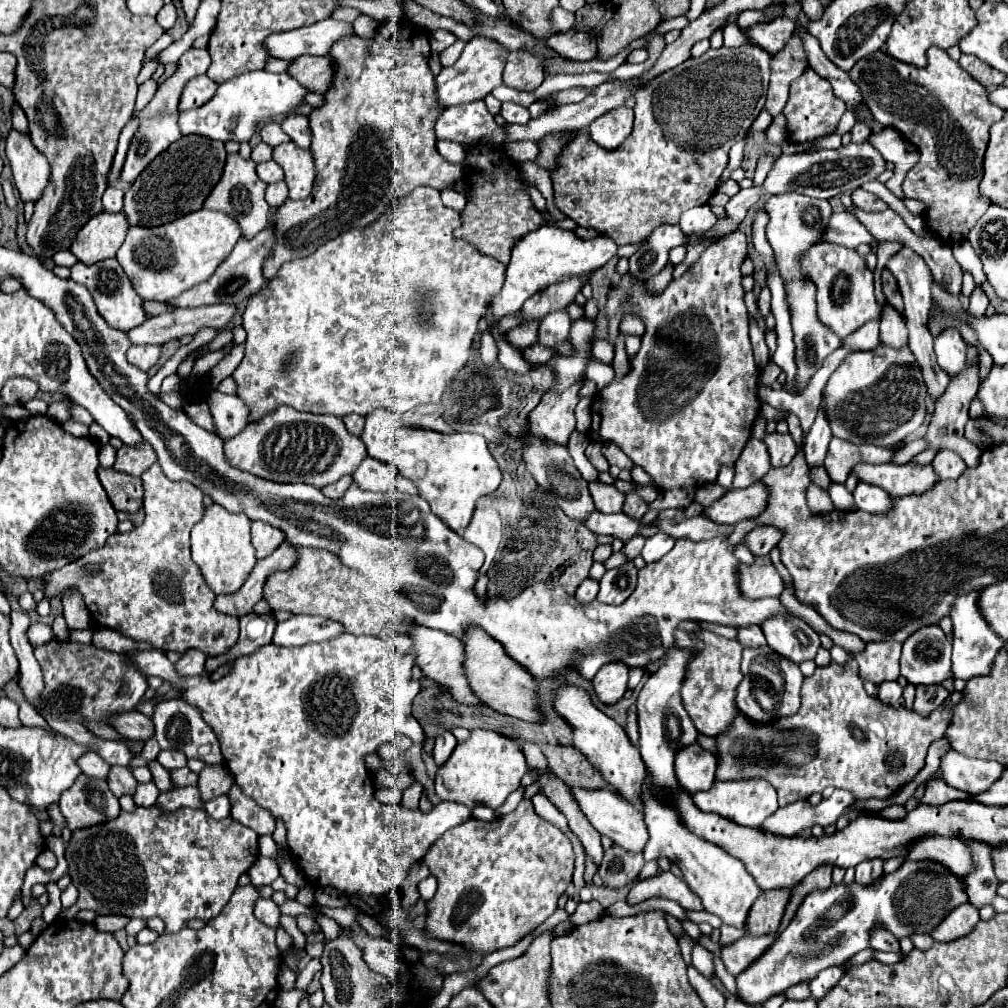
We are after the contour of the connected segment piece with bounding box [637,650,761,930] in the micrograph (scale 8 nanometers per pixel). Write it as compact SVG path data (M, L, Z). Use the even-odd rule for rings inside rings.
M669 650L665 658L665 666L657 674L649 674L645 678L645 686L637 698L637 716L639 716L639 752L647 770L643 788L641 788L641 802L643 802L643 816L649 832L649 842L643 850L645 860L657 860L661 856L675 862L681 872L687 886L701 898L703 908L723 920L723 924L735 926L745 930L747 914L761 894L757 890L757 882L753 876L745 870L743 862L725 854L719 846L699 838L691 830L687 830L681 822L681 816L675 808L671 808L671 800L681 792L673 762L675 754L683 750L685 746L691 746L697 742L697 730L683 708L681 702L681 678L685 672L685 658L689 654L681 654L681 650Z

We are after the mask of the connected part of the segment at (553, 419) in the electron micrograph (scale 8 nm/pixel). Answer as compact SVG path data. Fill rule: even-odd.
M583 382L573 384L561 394L545 394L541 402L529 414L529 434L541 442L567 444L571 432L575 430L573 406L577 406L577 390Z

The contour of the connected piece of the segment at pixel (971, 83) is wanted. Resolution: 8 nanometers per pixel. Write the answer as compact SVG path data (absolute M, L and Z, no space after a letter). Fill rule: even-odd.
M933 46L927 58L929 66L925 66L925 70L913 70L913 66L905 66L879 50L857 62L849 74L857 78L875 120L899 130L905 140L919 150L921 158L907 172L903 192L907 198L927 204L925 220L931 234L947 244L955 244L967 238L981 214L991 206L991 202L979 194L983 154L989 142L989 128L1003 118L1005 110L995 106L989 100L989 92L951 60L945 50ZM929 124L957 124L961 126L959 130L965 142L957 144L947 132L943 132L943 136L939 136L939 132L933 134Z

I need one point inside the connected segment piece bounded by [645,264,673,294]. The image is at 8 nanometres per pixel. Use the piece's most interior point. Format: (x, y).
(656, 284)

